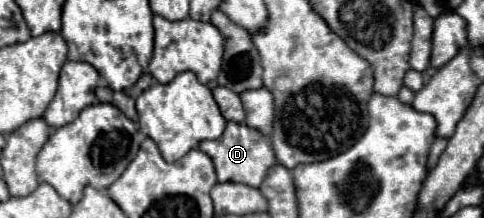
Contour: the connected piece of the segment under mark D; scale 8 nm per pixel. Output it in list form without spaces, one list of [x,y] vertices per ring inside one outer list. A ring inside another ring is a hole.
[[[227,122],[227,128],[221,138],[205,140],[199,144],[199,148],[213,160],[219,182],[245,182],[247,186],[259,186],[269,168],[277,162],[269,136],[261,134],[257,128],[239,122]]]

